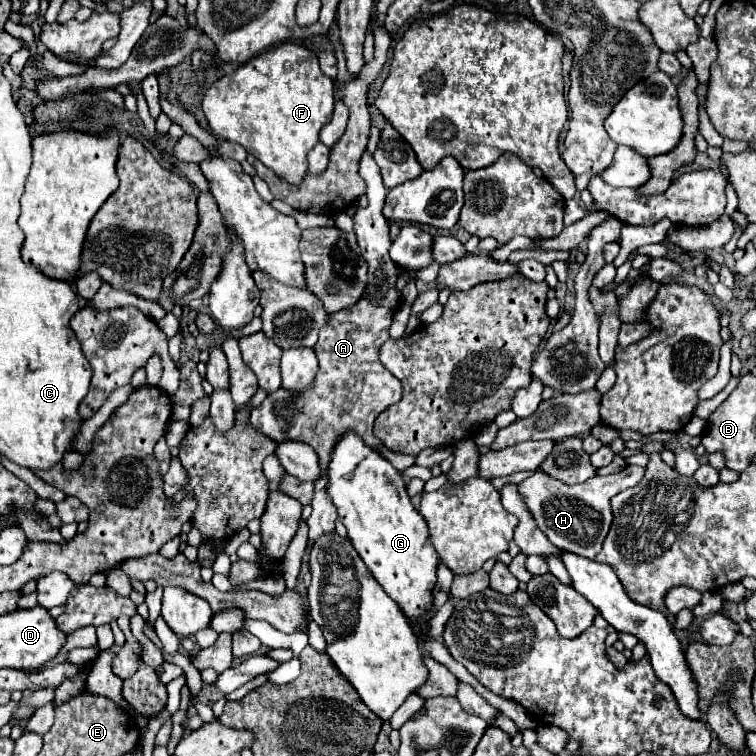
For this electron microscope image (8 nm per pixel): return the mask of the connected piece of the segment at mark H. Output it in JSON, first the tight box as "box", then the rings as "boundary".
{"box":[518,465,644,559],"boundary":[[[630,465],[616,475],[590,477],[588,481],[580,485],[566,485],[566,483],[560,483],[558,479],[552,479],[544,471],[536,471],[532,477],[524,479],[518,485],[518,491],[528,511],[532,511],[532,517],[536,519],[536,527],[540,527],[540,531],[544,531],[544,535],[558,549],[586,557],[586,559],[594,559],[600,553],[602,543],[612,525],[610,499],[616,493],[640,483],[642,477],[644,477],[644,467]]]}

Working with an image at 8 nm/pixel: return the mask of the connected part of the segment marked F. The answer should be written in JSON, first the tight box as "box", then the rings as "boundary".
{"box":[202,43,334,185],"boundary":[[[282,43],[240,65],[234,73],[220,77],[206,91],[202,109],[210,129],[220,139],[242,145],[250,155],[258,157],[276,175],[280,175],[292,185],[298,185],[308,171],[308,151],[318,143],[320,129],[332,119],[334,81],[320,71],[318,57],[310,49],[296,43]]]}

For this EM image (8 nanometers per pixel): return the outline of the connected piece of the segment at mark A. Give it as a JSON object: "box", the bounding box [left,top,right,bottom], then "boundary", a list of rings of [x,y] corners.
{"box":[250,153,402,491],"boundary":[[[364,153],[360,161],[360,175],[368,187],[368,207],[356,209],[352,219],[358,247],[364,261],[368,263],[368,291],[364,291],[364,299],[360,299],[356,307],[348,307],[348,311],[328,315],[328,323],[320,329],[320,337],[316,341],[316,357],[320,361],[320,369],[312,387],[294,397],[290,391],[280,387],[272,395],[268,395],[260,407],[252,409],[250,417],[252,427],[262,431],[276,443],[300,441],[310,445],[318,453],[322,476],[314,482],[314,491],[325,488],[332,449],[336,441],[340,441],[340,437],[348,431],[358,431],[364,443],[378,451],[382,443],[372,435],[374,419],[402,397],[402,383],[392,377],[378,359],[378,349],[390,337],[388,329],[392,323],[392,315],[400,305],[400,293],[396,289],[398,267],[388,257],[392,241],[388,237],[388,219],[382,215],[388,189],[382,185],[380,169],[368,153]]]}

